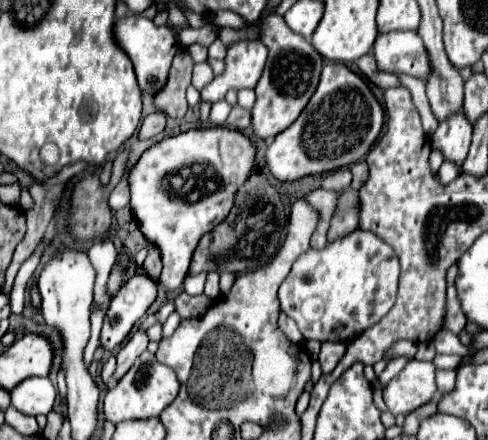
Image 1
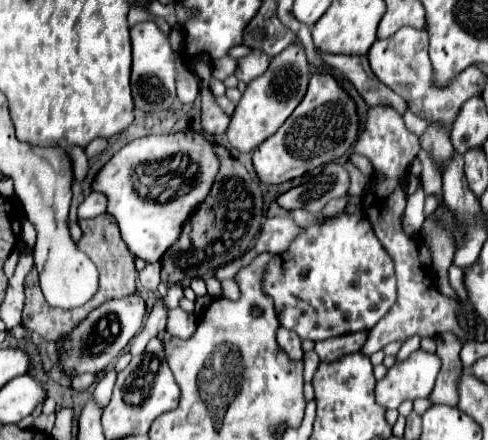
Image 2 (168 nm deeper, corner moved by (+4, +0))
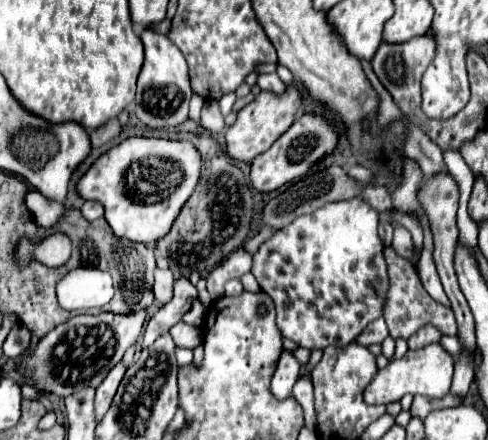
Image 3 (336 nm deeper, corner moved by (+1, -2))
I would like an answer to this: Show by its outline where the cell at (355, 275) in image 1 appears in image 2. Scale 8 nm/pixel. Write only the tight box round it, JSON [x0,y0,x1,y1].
[265,212,395,340]

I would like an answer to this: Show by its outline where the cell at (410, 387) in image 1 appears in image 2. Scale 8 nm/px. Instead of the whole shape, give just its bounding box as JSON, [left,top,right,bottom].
[375,350,441,408]

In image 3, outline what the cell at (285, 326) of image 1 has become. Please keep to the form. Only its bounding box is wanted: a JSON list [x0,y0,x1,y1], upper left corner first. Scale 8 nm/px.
[270,350,300,400]

